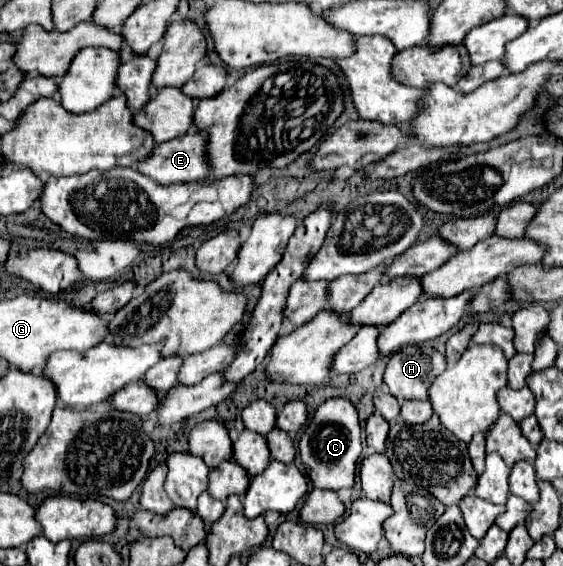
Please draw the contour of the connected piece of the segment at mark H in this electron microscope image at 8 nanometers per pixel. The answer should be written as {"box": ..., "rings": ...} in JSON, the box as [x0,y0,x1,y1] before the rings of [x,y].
{"box":[384,345,446,399],"rings":[[[404,345],[390,355],[384,383],[398,399],[428,399],[428,383],[446,369],[446,359],[434,347]]]}

